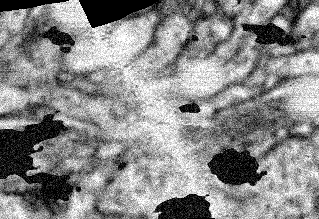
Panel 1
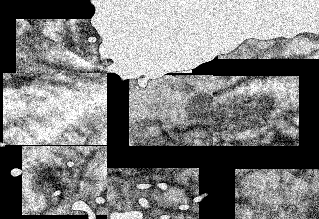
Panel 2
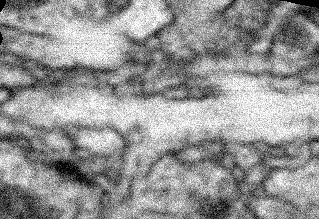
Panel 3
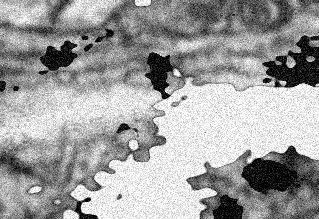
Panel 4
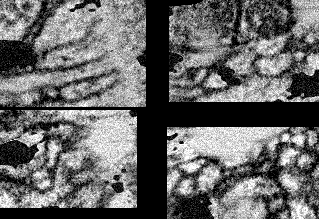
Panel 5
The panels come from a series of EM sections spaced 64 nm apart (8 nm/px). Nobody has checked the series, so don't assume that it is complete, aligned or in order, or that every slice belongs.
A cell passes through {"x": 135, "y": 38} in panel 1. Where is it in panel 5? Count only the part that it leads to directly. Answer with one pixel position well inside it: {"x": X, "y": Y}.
{"x": 67, "y": 24}

